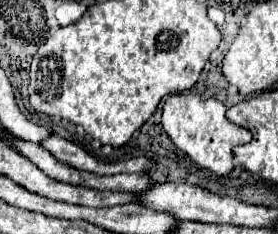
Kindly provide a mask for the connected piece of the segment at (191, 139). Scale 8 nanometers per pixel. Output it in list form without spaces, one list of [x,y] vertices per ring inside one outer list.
[[[176,93],[170,95],[164,101],[162,109],[162,127],[166,135],[172,139],[172,143],[192,157],[200,167],[216,173],[216,175],[228,175],[234,167],[232,163],[232,149],[236,145],[246,145],[252,135],[248,129],[234,125],[226,119],[226,105],[218,99],[206,99],[204,95],[196,93]]]

